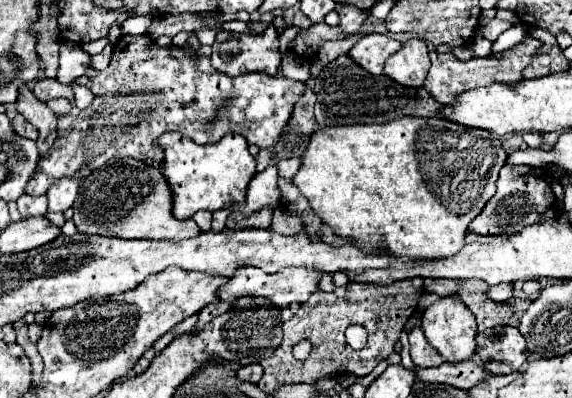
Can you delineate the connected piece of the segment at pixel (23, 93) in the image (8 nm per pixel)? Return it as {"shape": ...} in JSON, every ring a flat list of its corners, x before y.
{"shape":[[22,84,20,90,18,90,16,110,18,110,32,126,38,128,40,136,38,136,36,144,38,144,40,154,46,154,46,152,52,148,54,140,56,140,56,122,58,122,58,116,56,116,44,102,40,102,26,84]]}

